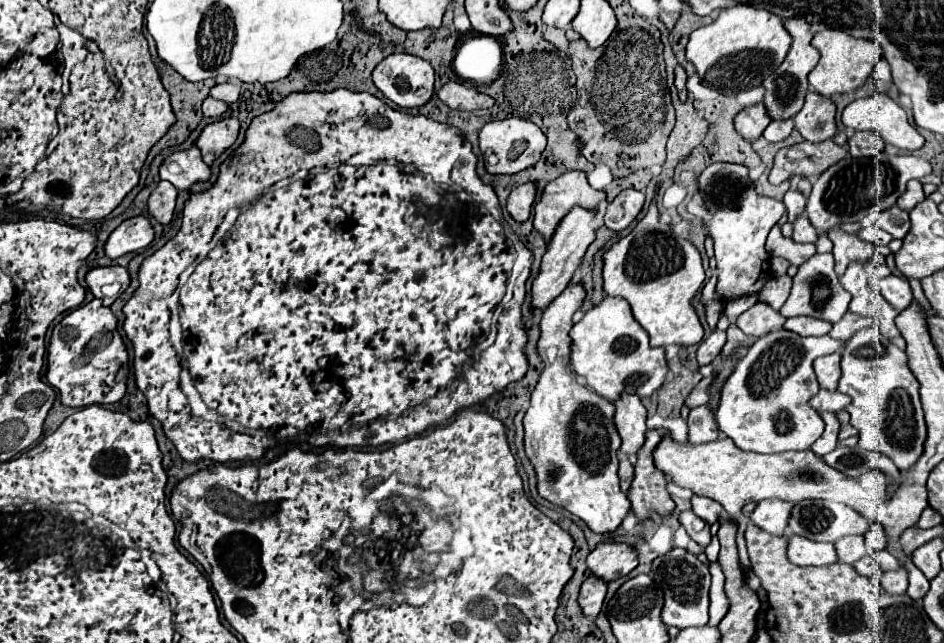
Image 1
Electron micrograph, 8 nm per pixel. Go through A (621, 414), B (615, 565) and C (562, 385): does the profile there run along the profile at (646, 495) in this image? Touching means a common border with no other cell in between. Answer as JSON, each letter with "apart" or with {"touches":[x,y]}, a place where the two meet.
{"A":{"touches":[644,440]},"B":"apart","C":{"touches":[629,501]}}

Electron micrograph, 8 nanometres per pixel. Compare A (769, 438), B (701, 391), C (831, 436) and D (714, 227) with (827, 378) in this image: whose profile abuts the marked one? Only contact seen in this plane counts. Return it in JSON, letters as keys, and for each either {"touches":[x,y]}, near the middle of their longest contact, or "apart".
{"A":{"touches":[814,369]},"B":"apart","C":"apart","D":"apart"}

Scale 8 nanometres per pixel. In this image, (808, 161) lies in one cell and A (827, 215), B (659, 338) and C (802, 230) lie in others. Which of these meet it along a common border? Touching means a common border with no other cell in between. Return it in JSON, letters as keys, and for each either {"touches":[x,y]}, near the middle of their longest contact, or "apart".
{"A":{"touches":[829,167]},"B":"apart","C":"apart"}

